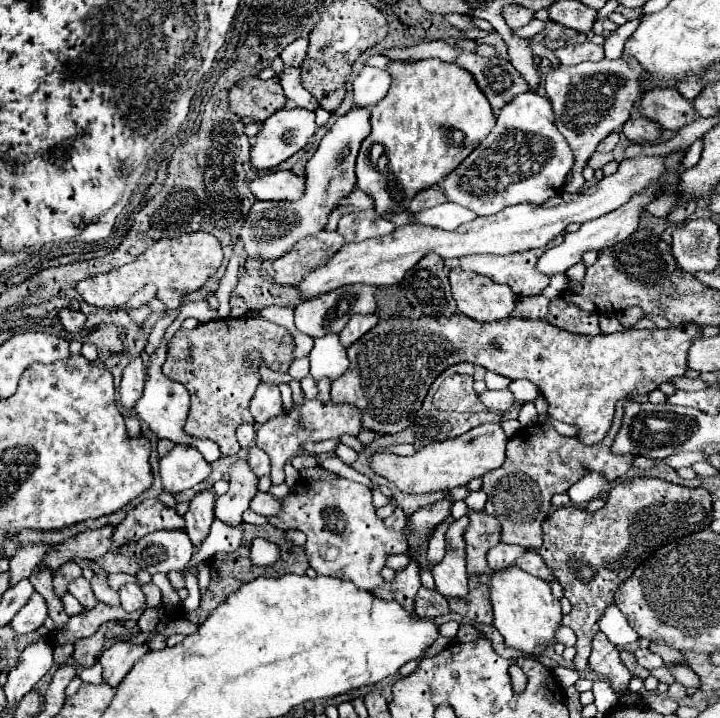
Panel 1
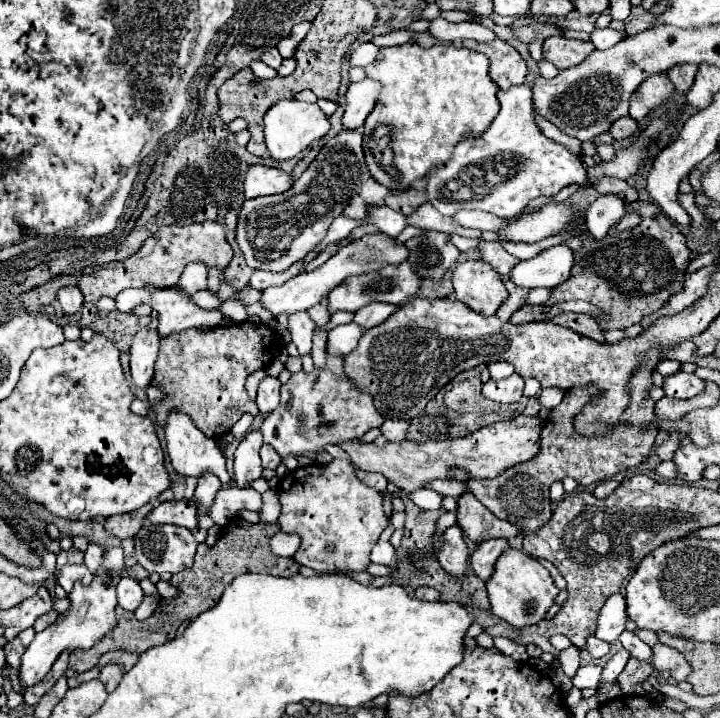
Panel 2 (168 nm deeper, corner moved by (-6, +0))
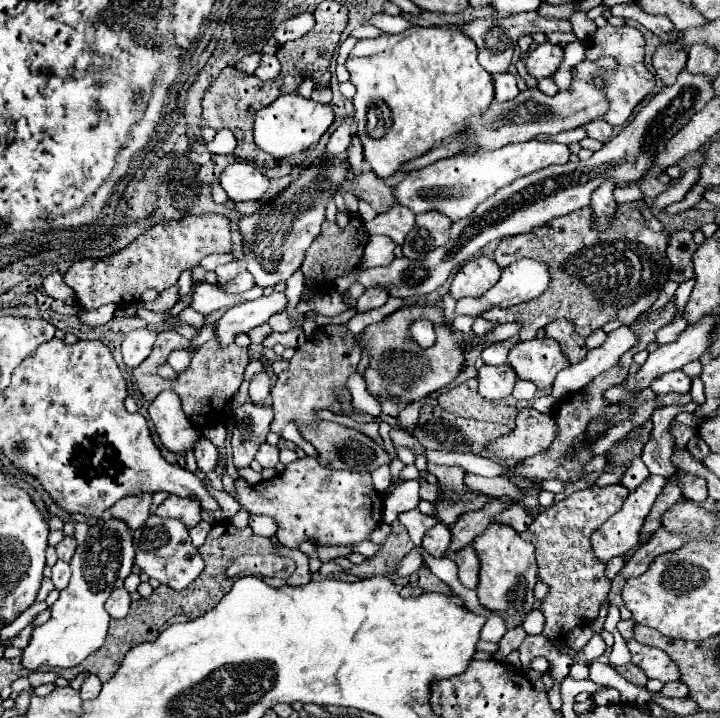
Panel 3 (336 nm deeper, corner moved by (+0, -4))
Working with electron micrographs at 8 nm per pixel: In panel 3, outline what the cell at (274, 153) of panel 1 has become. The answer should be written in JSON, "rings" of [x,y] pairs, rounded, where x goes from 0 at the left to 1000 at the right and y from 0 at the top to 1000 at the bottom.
{"rings":[[[397,131],[386,139],[381,139],[375,148],[356,156],[356,173],[353,173],[353,195],[358,206],[378,214],[381,220],[400,220],[408,214],[422,212],[433,201],[439,201],[447,187],[458,178],[464,170],[464,156],[456,145],[442,145],[436,139],[422,139],[414,131]]]}

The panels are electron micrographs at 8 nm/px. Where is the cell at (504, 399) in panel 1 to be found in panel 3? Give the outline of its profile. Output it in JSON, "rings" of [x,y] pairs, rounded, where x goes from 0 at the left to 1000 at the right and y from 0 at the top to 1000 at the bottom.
{"rings":[[[706,507],[700,510],[669,510],[664,515],[664,549],[675,557],[697,557],[706,554],[714,543],[714,532],[717,532],[717,521],[714,515],[706,513]]]}

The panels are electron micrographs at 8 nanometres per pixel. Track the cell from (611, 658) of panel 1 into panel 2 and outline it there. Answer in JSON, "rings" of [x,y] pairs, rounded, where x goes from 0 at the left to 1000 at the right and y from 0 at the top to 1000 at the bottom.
{"rings":[[[819,886],[819,889],[817,889],[817,897],[814,897],[814,905],[817,905],[825,916],[833,916],[833,914],[839,914],[839,911],[847,908],[847,900],[844,900],[842,894],[831,891],[828,886]]]}

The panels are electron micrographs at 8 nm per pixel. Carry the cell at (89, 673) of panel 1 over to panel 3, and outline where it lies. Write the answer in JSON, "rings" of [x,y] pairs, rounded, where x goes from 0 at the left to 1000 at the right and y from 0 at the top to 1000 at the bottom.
{"rings":[[[43,936],[38,942],[43,955],[51,958],[58,953],[75,951],[81,940],[75,936]]]}

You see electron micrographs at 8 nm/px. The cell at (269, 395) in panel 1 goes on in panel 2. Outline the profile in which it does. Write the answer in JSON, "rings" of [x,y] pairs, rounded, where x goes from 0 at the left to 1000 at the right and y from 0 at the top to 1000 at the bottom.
{"rings":[[[381,524],[364,526],[364,532],[358,538],[358,554],[356,554],[361,574],[367,574],[367,577],[378,574],[378,568],[383,568],[386,560],[389,560],[389,529]]]}

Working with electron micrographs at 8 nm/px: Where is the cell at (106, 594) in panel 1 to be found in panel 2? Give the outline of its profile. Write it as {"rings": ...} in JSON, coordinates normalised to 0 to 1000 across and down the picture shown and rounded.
{"rings":[[[128,752],[122,755],[117,786],[119,786],[119,791],[122,791],[128,799],[133,799],[133,797],[142,791],[142,766],[139,766],[139,760],[136,760],[133,755],[128,755]]]}

